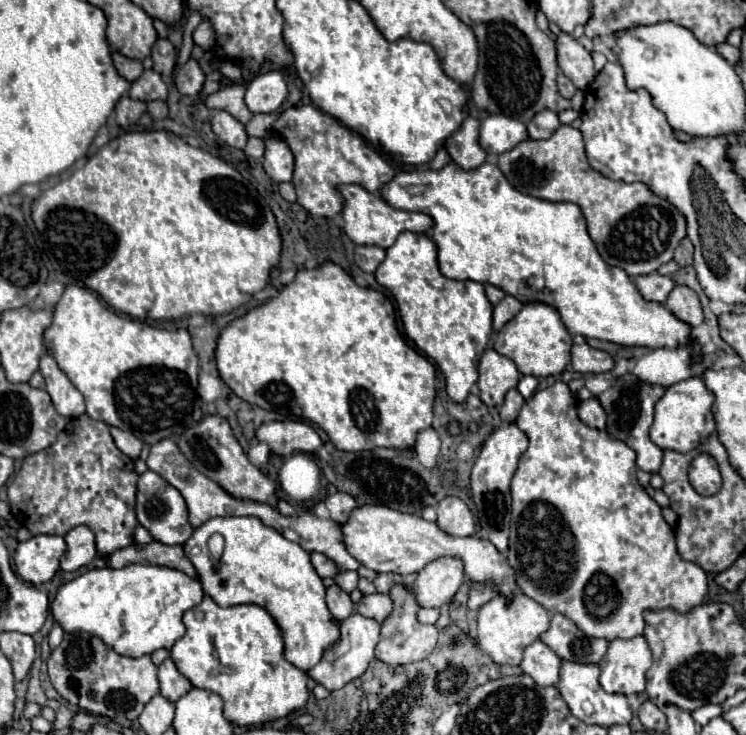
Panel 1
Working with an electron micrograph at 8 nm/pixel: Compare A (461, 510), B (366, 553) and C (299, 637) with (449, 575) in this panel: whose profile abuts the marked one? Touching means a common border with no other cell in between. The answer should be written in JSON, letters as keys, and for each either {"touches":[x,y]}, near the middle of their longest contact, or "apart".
{"A":"apart","B":{"touches":[450,558]},"C":"apart"}

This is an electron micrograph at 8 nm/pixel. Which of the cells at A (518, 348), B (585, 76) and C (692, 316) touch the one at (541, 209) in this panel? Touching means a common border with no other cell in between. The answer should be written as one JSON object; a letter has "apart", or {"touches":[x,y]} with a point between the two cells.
{"A":{"touches":[557,311]},"B":"apart","C":{"touches":[677,317]}}

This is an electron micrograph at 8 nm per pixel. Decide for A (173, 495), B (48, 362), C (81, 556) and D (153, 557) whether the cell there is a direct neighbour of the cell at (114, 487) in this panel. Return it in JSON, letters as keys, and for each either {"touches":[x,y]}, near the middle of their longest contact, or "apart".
{"A":{"touches":[135,501]},"B":{"touches":[77,416]},"C":{"touches":[89,529]},"D":{"touches":[118,549]}}

